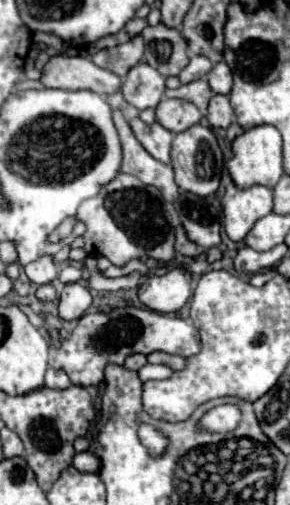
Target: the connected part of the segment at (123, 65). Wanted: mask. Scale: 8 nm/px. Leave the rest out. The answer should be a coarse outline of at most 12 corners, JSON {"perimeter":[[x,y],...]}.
{"perimeter":[[144,39],[98,51],[98,67],[124,77],[142,61]]}

